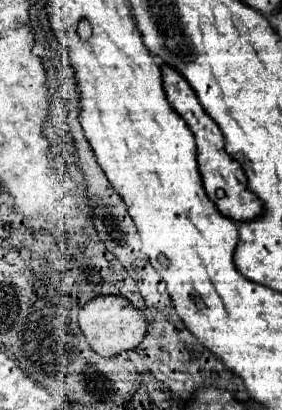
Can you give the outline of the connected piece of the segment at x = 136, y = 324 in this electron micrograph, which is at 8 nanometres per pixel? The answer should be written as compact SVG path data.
M101 295L91 299L79 311L79 325L91 349L101 357L113 357L113 355L119 355L121 351L135 349L147 333L145 315L139 309L135 309L125 297L119 297L119 295L105 295L105 297Z

